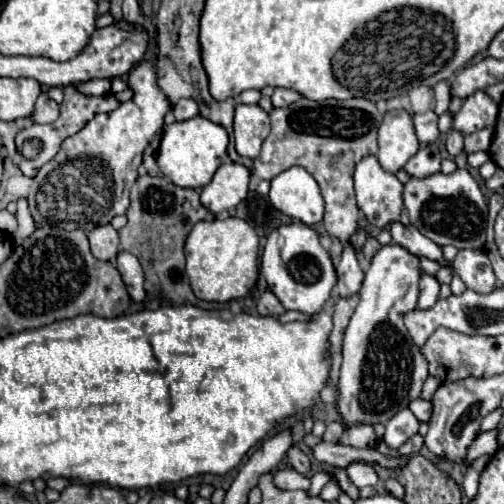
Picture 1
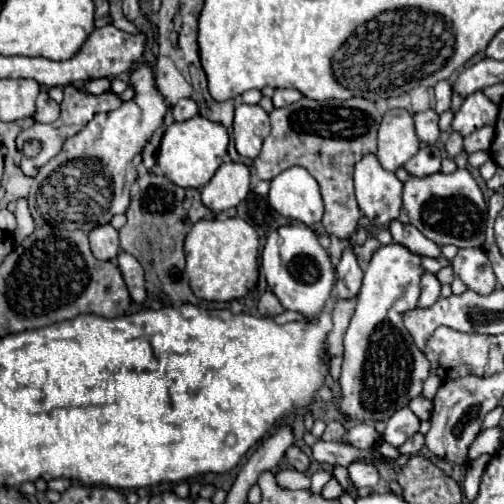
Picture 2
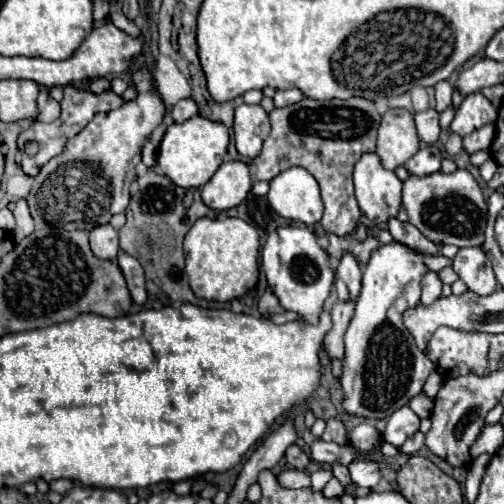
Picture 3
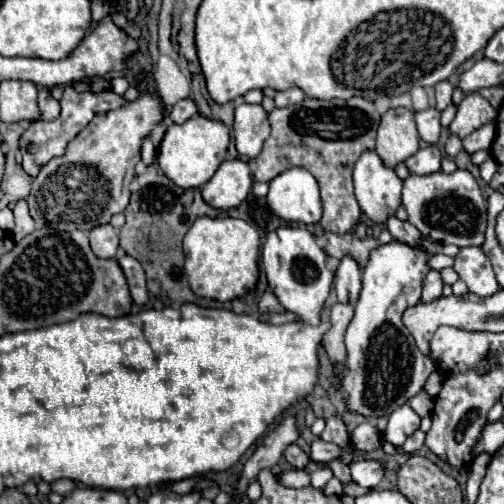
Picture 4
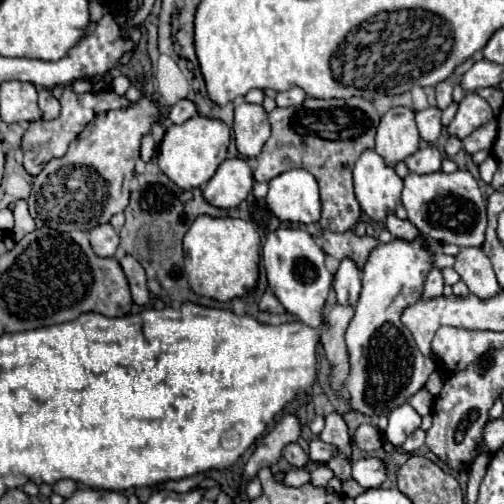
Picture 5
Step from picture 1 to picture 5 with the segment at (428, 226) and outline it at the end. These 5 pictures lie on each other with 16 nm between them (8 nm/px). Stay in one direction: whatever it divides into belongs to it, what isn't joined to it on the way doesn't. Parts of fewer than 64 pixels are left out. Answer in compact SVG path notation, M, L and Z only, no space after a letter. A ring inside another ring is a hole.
M456 170L452 174L408 174L404 178L402 204L408 212L408 220L422 232L424 238L440 244L482 246L486 230L486 202L478 188L478 182L468 170Z

